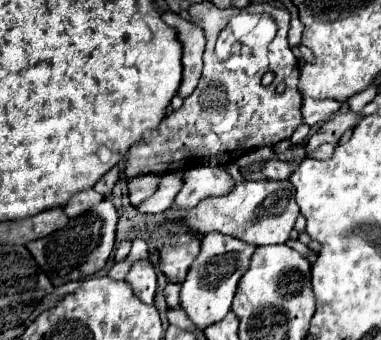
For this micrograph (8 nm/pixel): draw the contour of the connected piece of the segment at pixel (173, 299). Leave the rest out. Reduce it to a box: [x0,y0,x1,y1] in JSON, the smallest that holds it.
[164,284,180,308]

